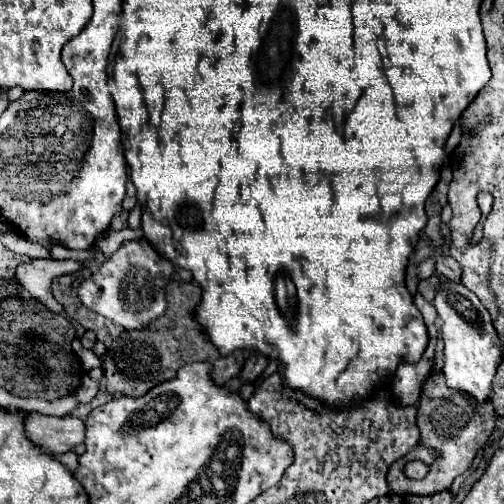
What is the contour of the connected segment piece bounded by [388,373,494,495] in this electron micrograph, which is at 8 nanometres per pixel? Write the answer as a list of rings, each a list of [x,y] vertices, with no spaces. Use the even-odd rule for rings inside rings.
[[[434,373],[422,389],[422,397],[418,403],[418,429],[420,429],[420,445],[416,445],[402,459],[394,461],[388,471],[388,483],[392,493],[412,493],[412,495],[432,495],[448,489],[452,481],[462,475],[474,461],[476,451],[488,441],[486,431],[486,415],[494,417],[494,407],[490,399],[478,405],[468,393],[456,393],[444,383],[442,373]],[[436,449],[440,455],[432,453]],[[410,461],[422,461],[428,465],[428,475],[424,479],[408,479],[404,475],[404,465]]]

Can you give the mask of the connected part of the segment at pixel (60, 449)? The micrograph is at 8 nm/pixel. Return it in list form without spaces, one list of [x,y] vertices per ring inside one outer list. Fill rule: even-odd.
[[[30,413],[26,419],[26,435],[28,439],[46,449],[48,453],[66,453],[84,441],[86,425],[82,419],[64,415],[50,417],[42,413]]]

